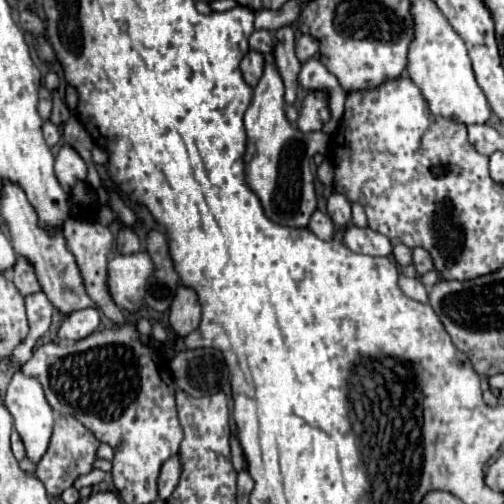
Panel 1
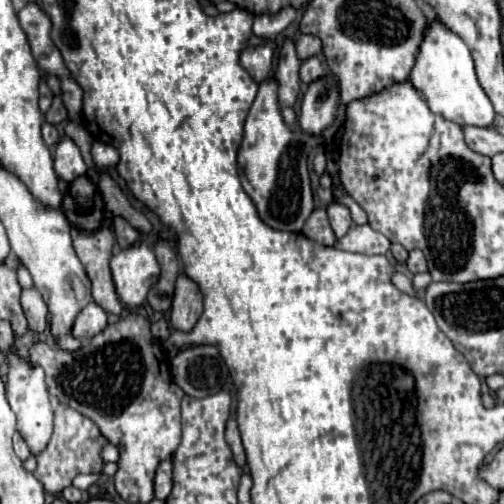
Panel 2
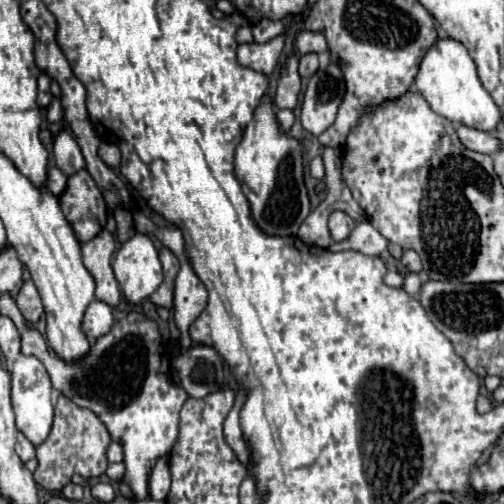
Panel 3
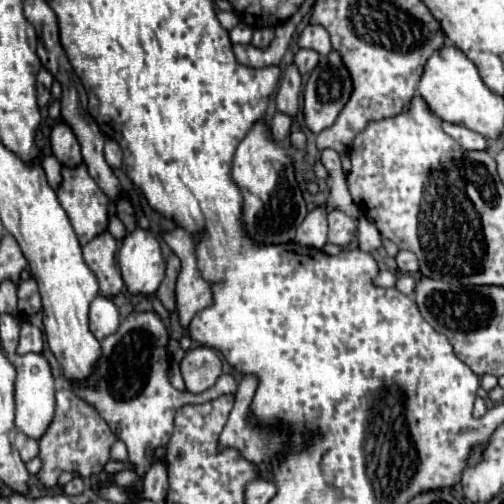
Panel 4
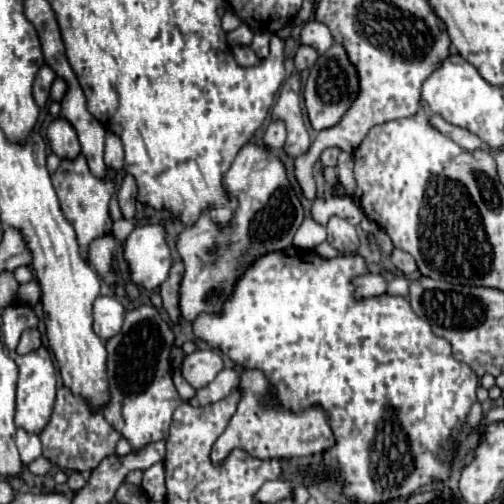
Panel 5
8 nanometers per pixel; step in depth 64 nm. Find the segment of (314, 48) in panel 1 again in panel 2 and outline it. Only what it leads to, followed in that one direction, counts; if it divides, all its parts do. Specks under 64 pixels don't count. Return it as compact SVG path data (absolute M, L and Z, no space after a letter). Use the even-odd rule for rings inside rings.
M300 34L296 38L296 52L298 52L298 58L300 60L306 60L310 56L318 56L322 52L320 38L310 36L310 34Z

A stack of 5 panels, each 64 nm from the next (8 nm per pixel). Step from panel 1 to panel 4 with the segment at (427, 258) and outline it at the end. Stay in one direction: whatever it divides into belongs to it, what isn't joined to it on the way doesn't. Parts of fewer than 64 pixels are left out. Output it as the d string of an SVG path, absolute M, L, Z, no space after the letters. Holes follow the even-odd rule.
M398 252L396 264L402 274L418 274L418 270L420 270L420 264L418 264L418 258L414 252Z

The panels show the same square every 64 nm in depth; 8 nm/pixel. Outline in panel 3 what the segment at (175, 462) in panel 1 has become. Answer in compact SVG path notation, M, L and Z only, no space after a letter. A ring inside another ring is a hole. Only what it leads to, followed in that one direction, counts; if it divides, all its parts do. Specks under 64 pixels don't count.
M160 458L150 474L150 482L148 482L148 490L150 490L150 498L152 500L166 500L168 492L170 492L170 466L166 458Z

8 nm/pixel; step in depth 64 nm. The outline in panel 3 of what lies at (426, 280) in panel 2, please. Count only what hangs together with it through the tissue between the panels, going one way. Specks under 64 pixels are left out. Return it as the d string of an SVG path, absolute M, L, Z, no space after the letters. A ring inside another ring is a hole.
M410 273L405 278L403 288L408 294L416 296L420 293L421 286L422 280L420 276L416 273Z

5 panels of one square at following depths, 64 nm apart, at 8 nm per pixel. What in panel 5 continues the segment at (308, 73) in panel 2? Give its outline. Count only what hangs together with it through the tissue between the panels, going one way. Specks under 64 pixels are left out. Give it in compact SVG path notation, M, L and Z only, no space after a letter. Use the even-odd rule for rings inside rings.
M300 46L298 52L296 52L296 56L294 56L298 72L302 72L306 68L312 68L316 60L318 60L318 52L314 48L308 48L308 46Z

